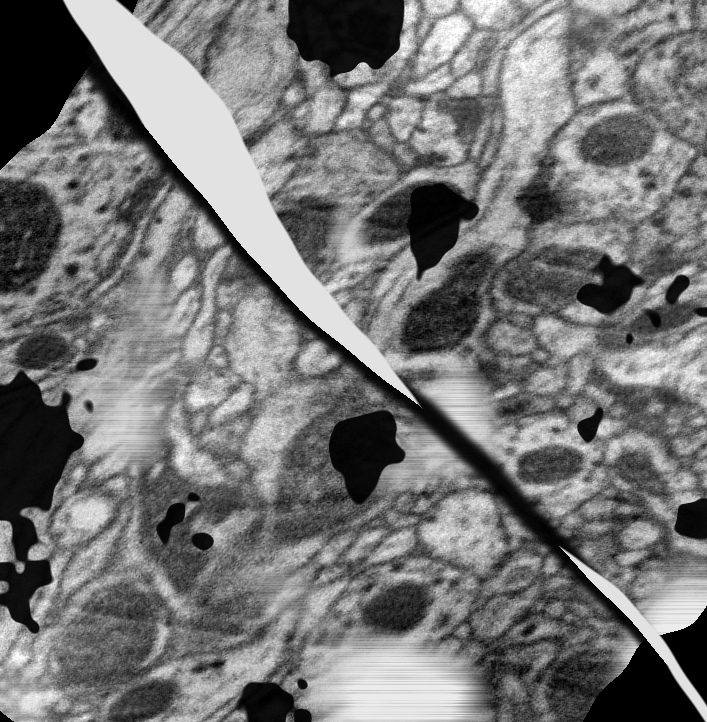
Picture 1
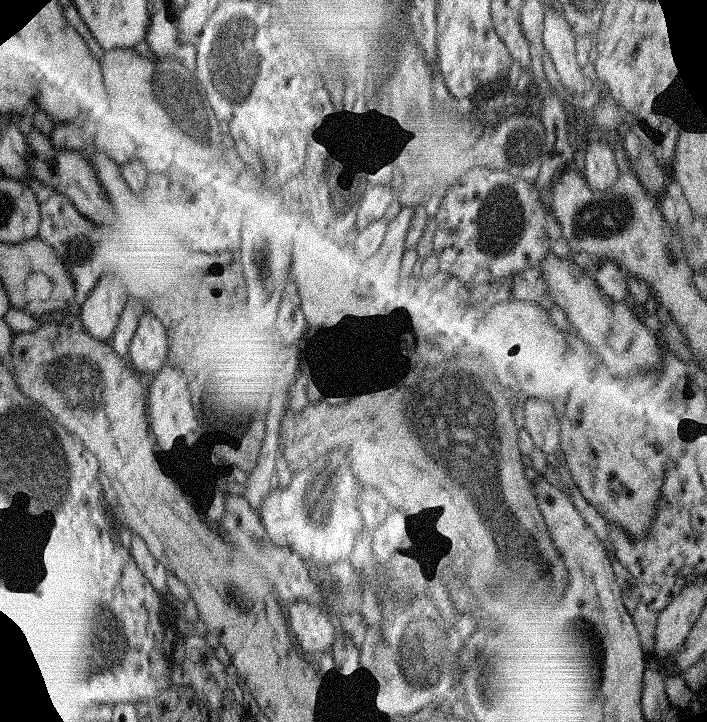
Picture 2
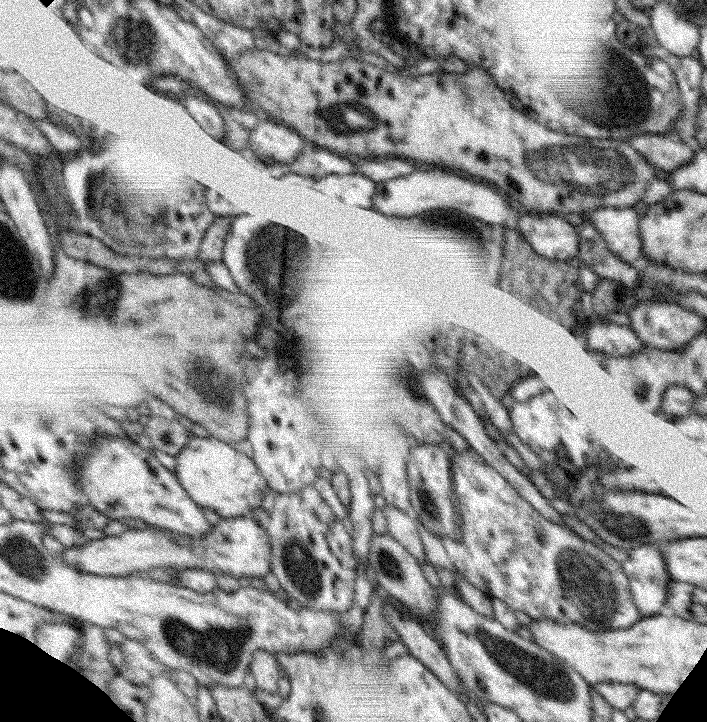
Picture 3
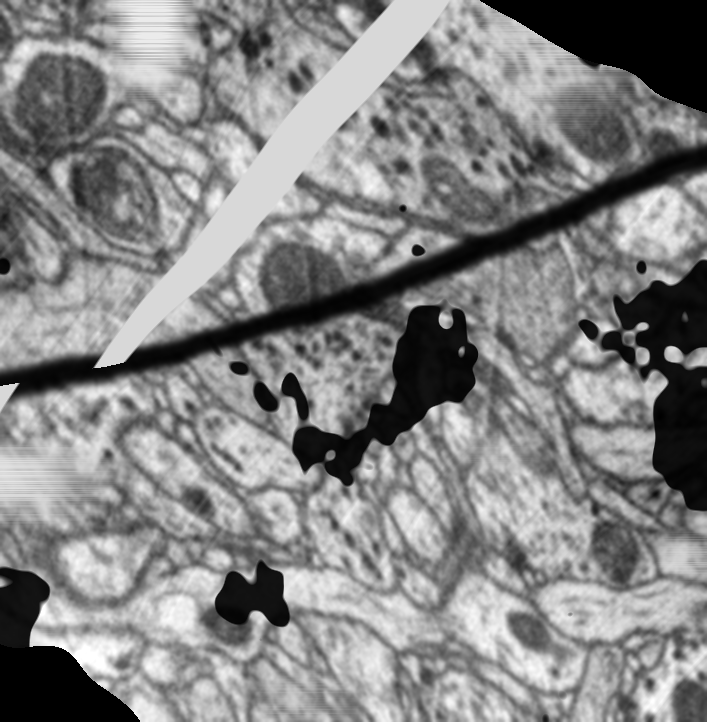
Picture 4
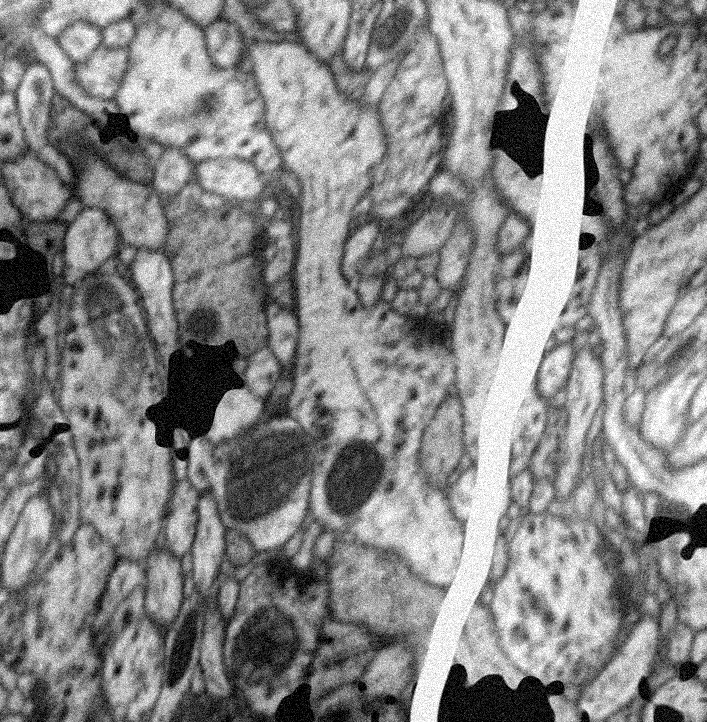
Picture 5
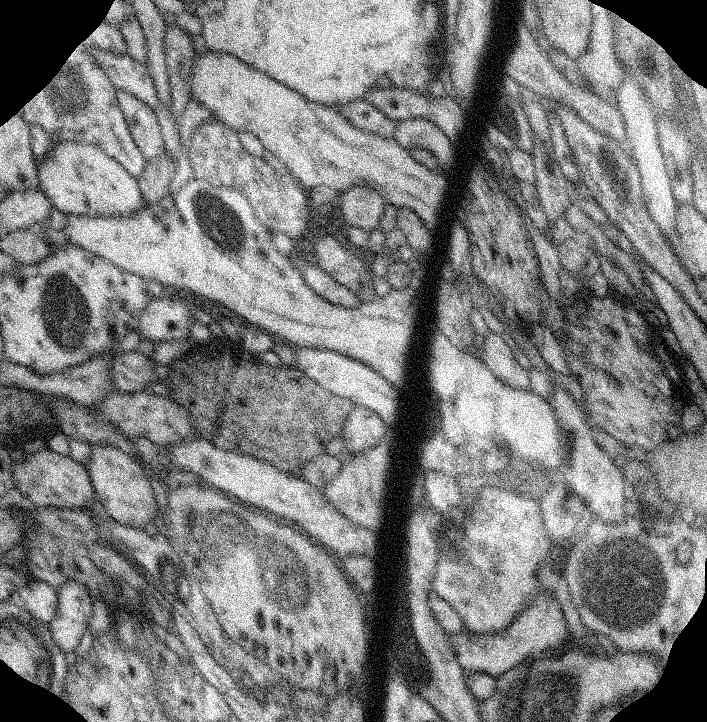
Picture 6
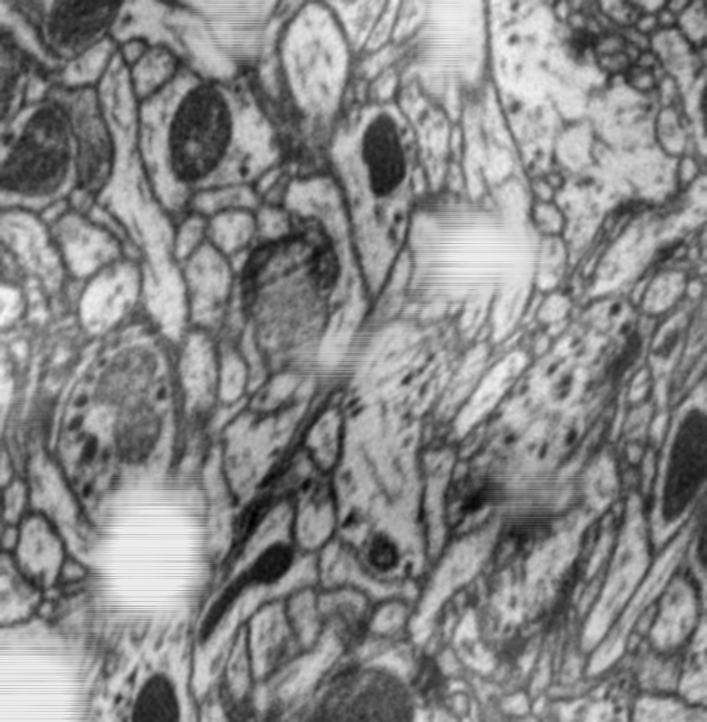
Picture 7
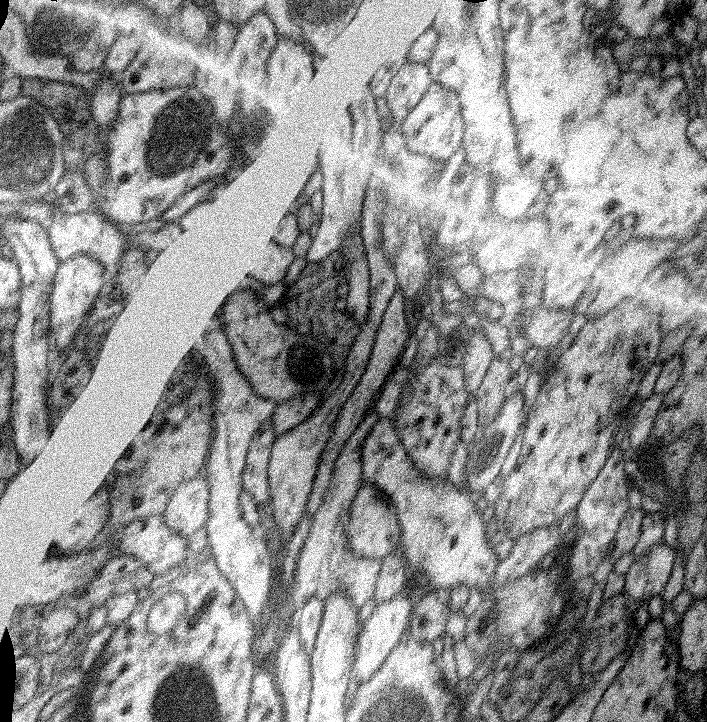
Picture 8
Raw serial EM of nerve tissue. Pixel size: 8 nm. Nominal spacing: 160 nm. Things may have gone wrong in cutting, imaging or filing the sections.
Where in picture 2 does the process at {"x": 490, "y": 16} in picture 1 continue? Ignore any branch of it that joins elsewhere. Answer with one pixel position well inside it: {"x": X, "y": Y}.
{"x": 76, "y": 135}

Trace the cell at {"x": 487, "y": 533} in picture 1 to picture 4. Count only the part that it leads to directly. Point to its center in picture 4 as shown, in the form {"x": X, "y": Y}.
{"x": 251, "y": 457}

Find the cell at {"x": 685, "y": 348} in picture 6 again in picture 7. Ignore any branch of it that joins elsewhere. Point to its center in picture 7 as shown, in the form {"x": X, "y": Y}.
{"x": 630, "y": 562}

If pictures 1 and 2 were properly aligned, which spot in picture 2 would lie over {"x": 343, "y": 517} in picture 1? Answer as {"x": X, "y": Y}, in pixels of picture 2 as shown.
{"x": 496, "y": 442}

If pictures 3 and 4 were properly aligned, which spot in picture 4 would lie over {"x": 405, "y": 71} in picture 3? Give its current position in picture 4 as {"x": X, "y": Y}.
{"x": 388, "y": 95}

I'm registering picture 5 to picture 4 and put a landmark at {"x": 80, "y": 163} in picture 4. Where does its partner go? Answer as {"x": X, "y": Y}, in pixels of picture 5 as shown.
{"x": 252, "y": 696}

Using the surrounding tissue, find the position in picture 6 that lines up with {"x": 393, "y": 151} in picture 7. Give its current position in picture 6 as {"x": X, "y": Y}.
{"x": 233, "y": 221}

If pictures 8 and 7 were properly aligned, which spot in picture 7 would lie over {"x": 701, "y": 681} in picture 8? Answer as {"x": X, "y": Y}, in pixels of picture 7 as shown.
{"x": 667, "y": 701}

